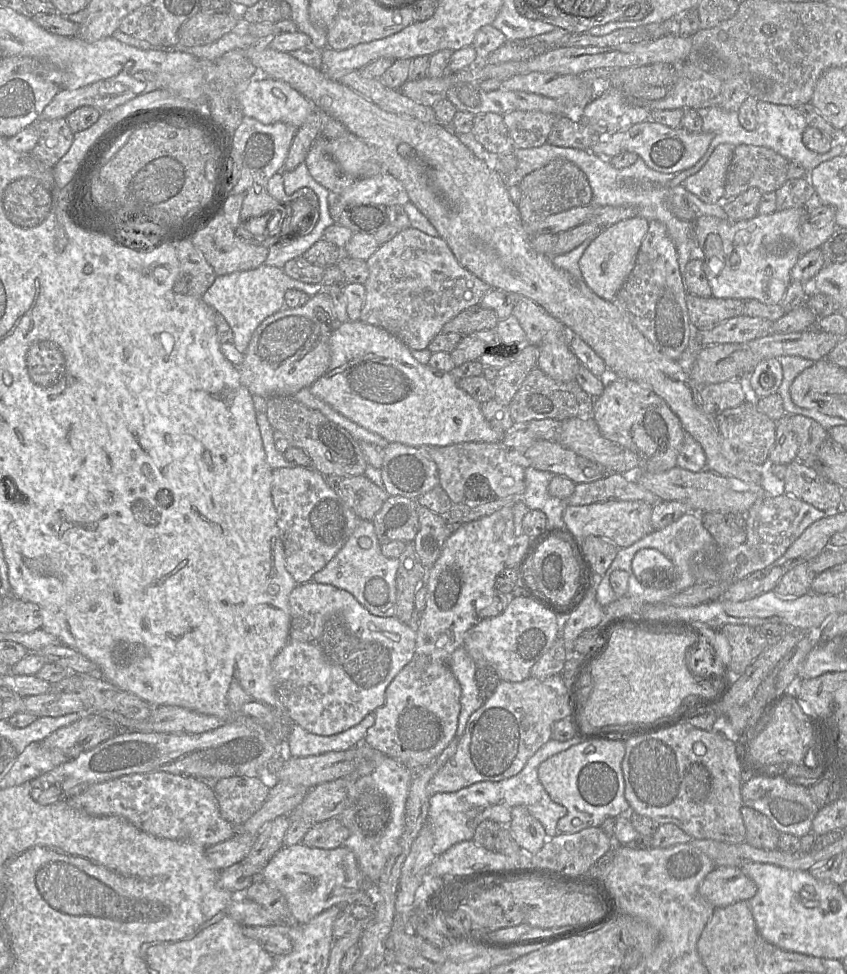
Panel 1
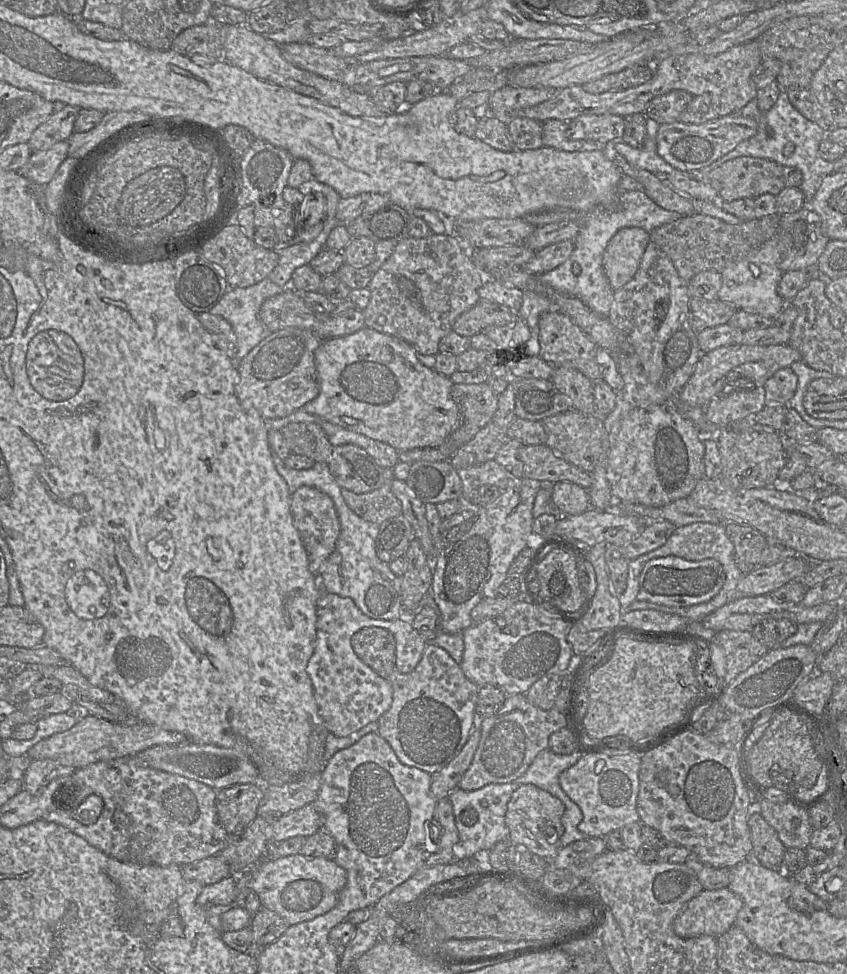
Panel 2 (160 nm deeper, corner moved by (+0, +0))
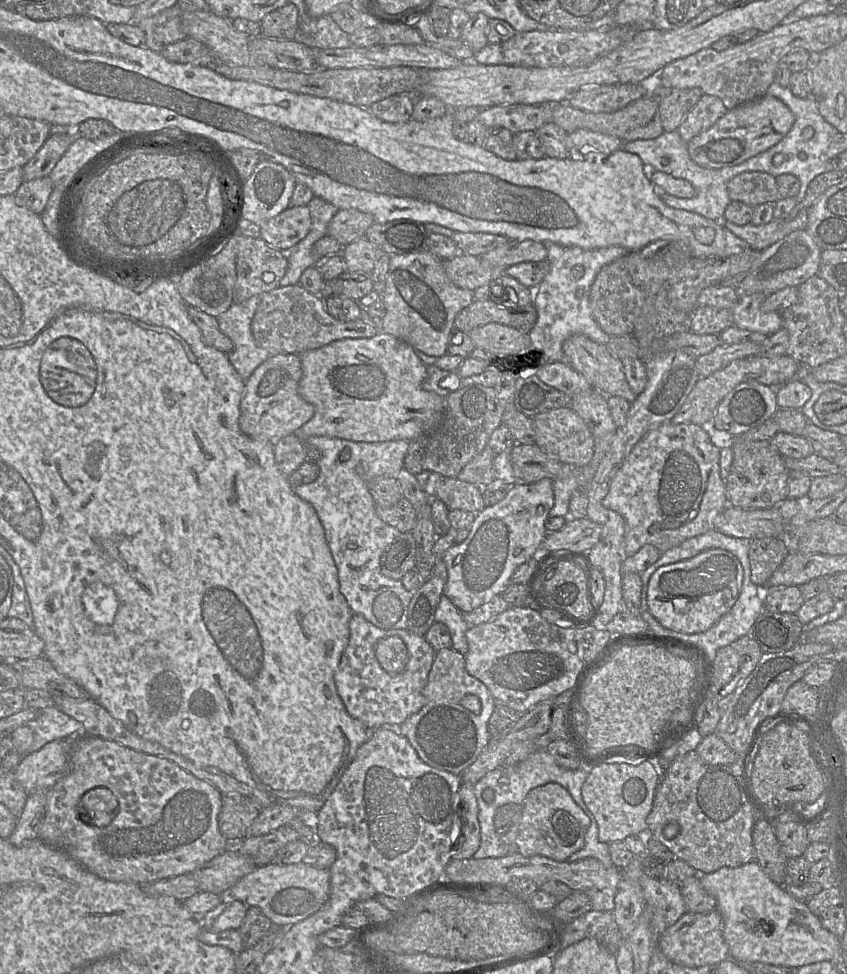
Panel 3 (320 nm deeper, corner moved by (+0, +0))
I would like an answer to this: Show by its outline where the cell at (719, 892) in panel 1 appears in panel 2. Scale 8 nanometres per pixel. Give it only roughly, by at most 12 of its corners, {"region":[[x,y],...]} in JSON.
{"region":[[728,887],[702,890],[672,928],[682,939],[717,938],[742,900]]}

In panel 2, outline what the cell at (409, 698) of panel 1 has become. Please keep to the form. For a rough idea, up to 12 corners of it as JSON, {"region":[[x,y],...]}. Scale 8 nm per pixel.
{"region":[[426,645],[377,733],[429,774],[459,754],[478,686]]}

